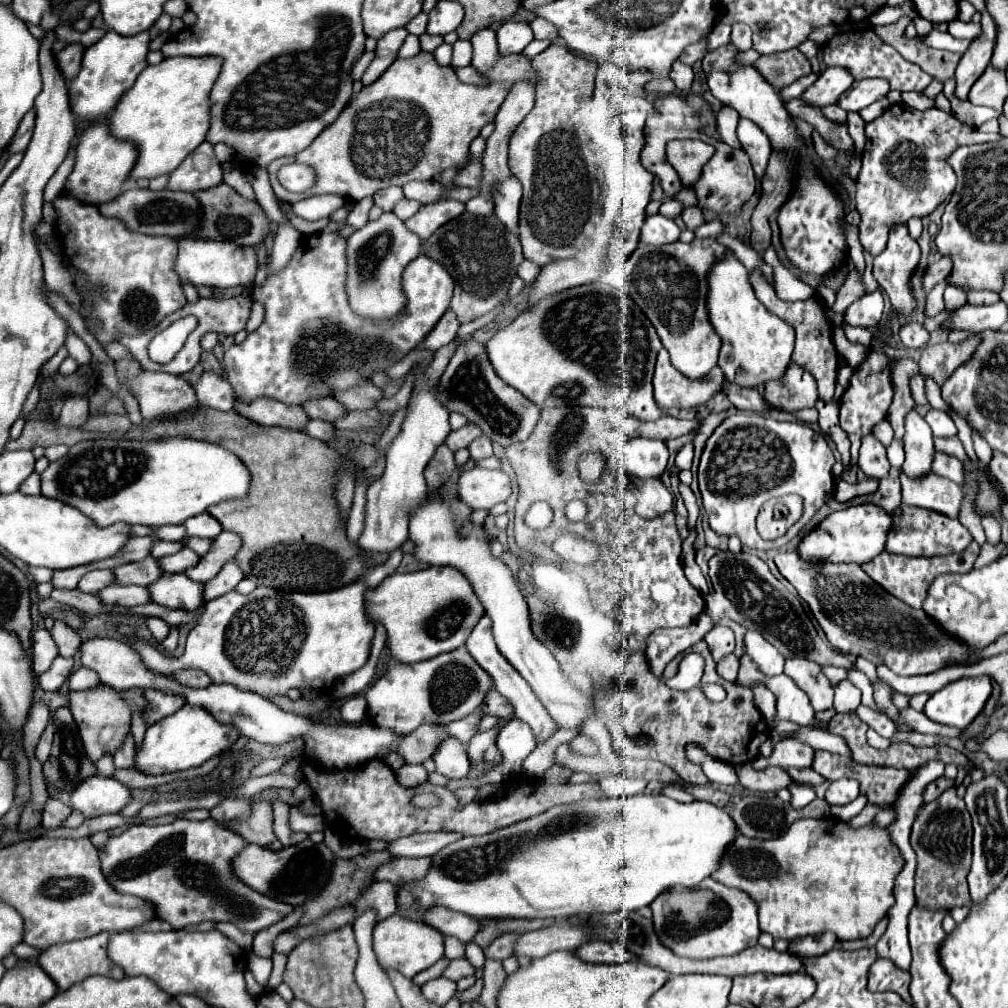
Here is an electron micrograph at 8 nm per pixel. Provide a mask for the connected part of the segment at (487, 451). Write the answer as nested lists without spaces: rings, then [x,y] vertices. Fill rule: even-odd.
[[[481,435],[477,441],[473,441],[473,443],[469,445],[469,453],[471,453],[471,459],[473,459],[473,461],[481,461],[481,459],[485,459],[485,457],[491,457],[491,455],[493,455],[493,447],[491,447],[489,437]]]

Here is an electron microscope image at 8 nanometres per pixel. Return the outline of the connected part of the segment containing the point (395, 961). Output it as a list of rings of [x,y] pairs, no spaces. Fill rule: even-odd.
[[[395,913],[395,915],[383,919],[375,925],[375,929],[373,929],[373,951],[375,951],[381,967],[397,969],[405,977],[411,979],[443,957],[443,939],[445,937],[441,933],[437,933],[437,929],[433,929],[431,925],[425,925],[423,921],[409,919],[401,913]]]

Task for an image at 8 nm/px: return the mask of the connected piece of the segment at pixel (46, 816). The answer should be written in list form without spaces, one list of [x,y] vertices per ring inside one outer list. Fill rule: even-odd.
[[[47,799],[47,805],[45,805],[45,811],[43,811],[43,821],[41,823],[47,829],[59,827],[59,823],[69,817],[69,813],[71,813],[71,809],[67,805],[63,805],[61,801]]]

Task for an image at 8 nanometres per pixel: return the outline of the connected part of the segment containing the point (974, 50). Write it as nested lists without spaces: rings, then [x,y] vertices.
[[[981,11],[981,33],[971,41],[969,49],[959,59],[959,65],[955,71],[955,79],[957,79],[955,95],[959,99],[967,99],[969,89],[989,65],[993,47],[995,47],[995,35],[997,35],[997,25],[993,17],[987,11]]]

